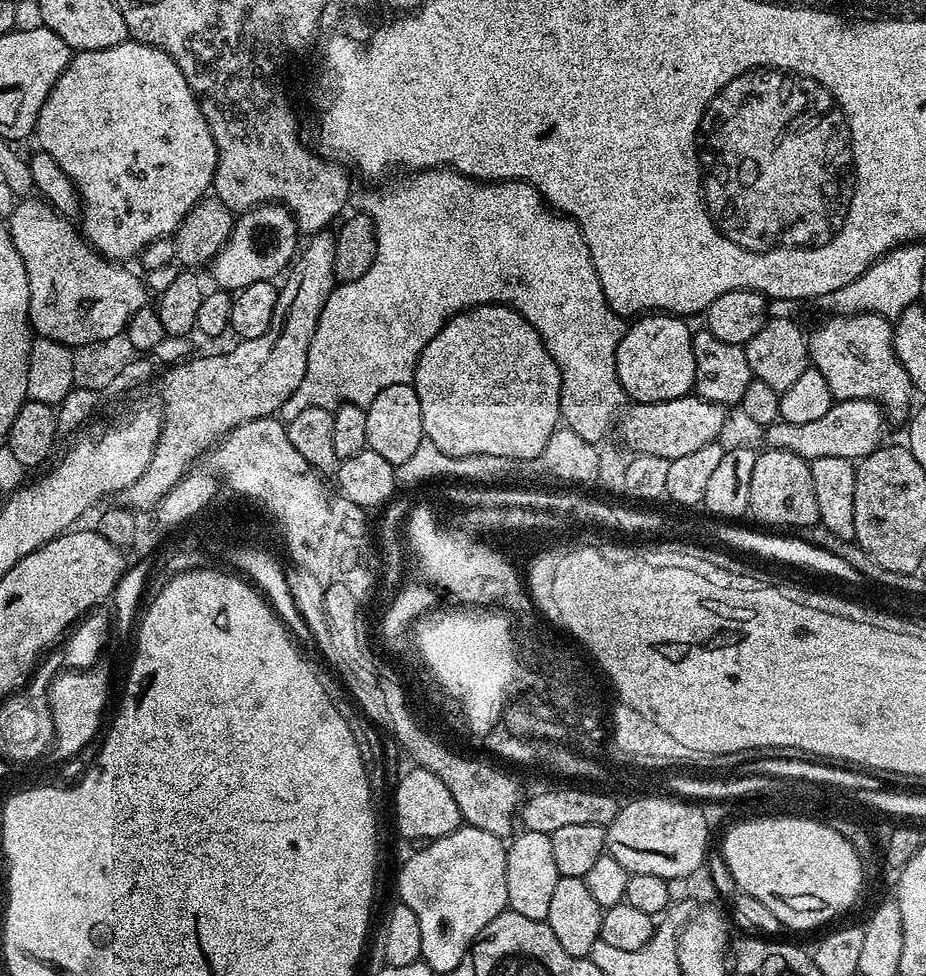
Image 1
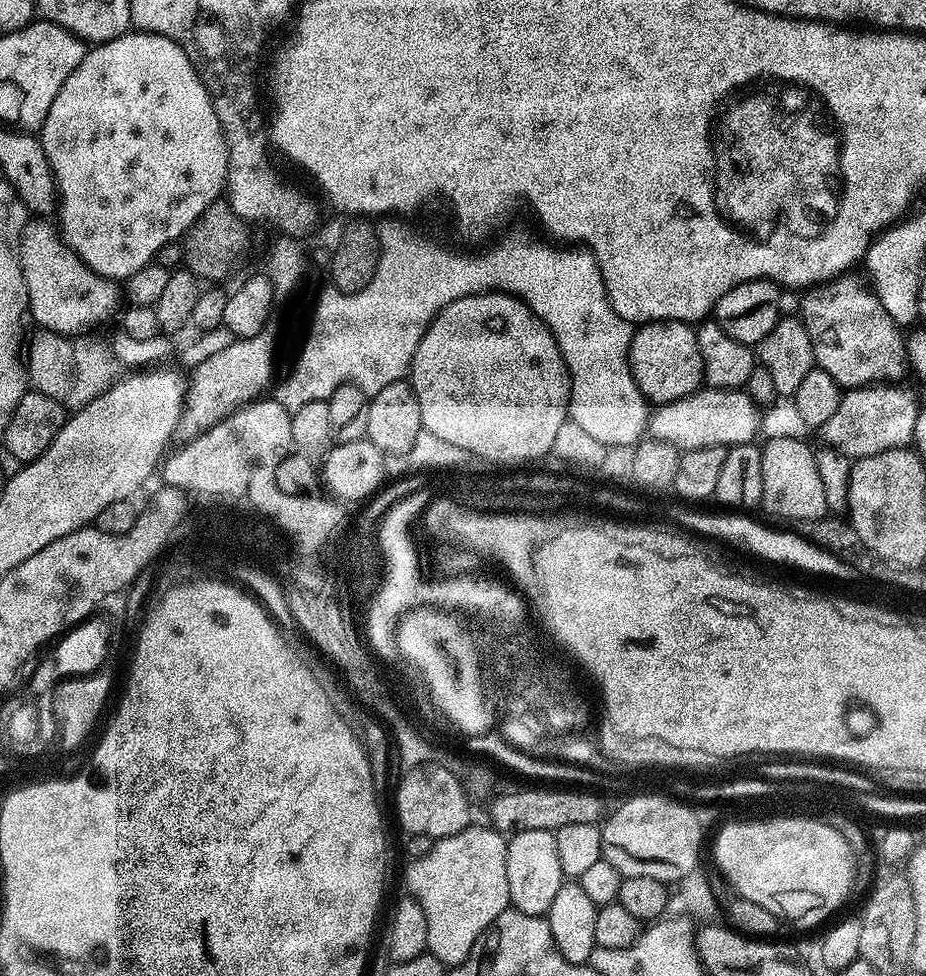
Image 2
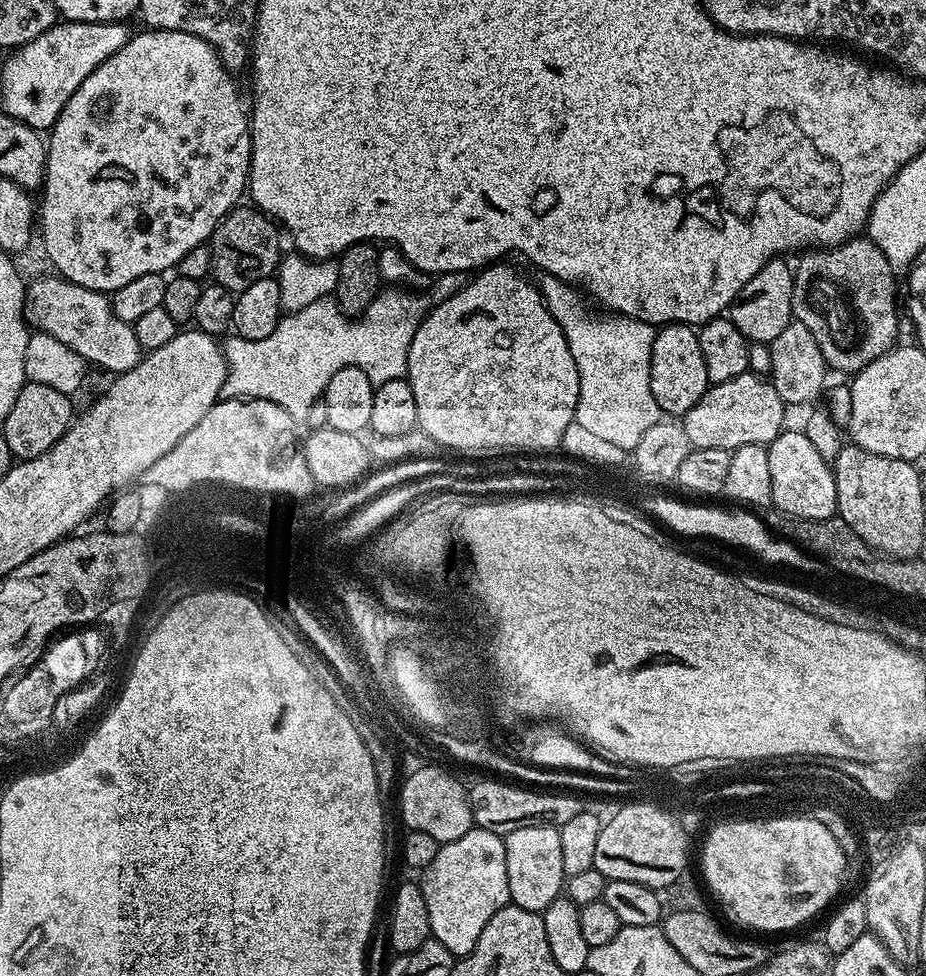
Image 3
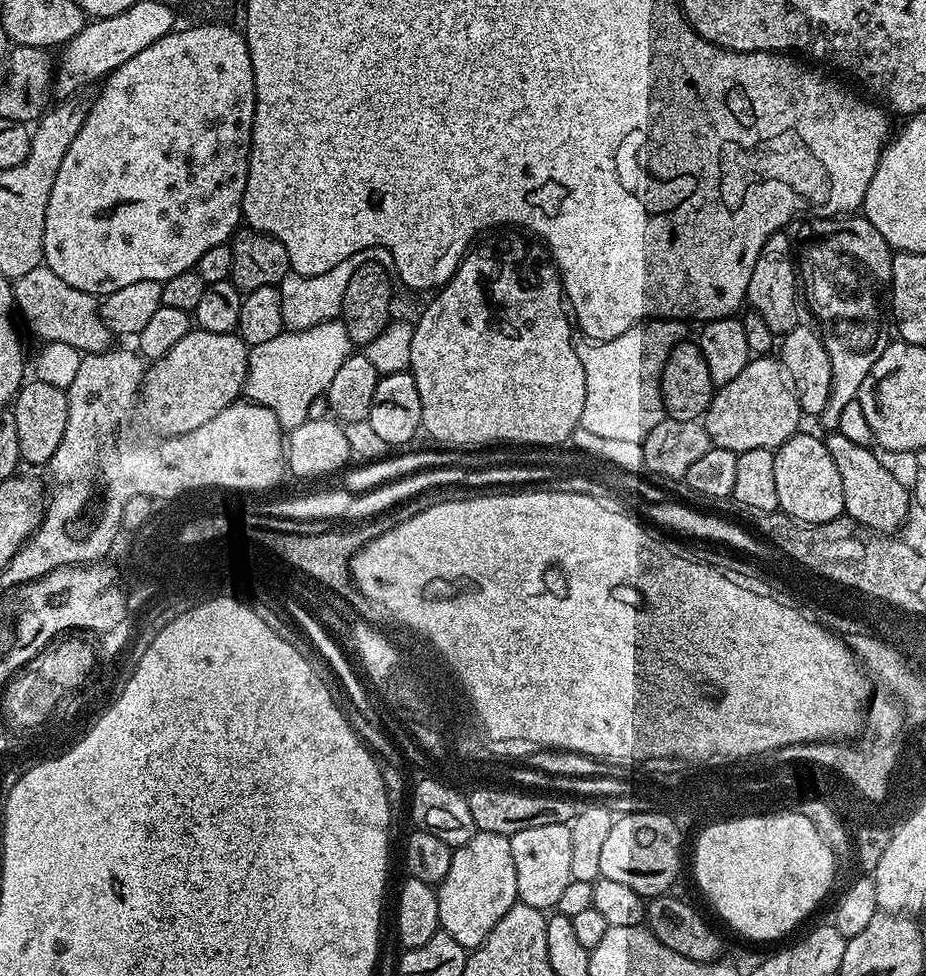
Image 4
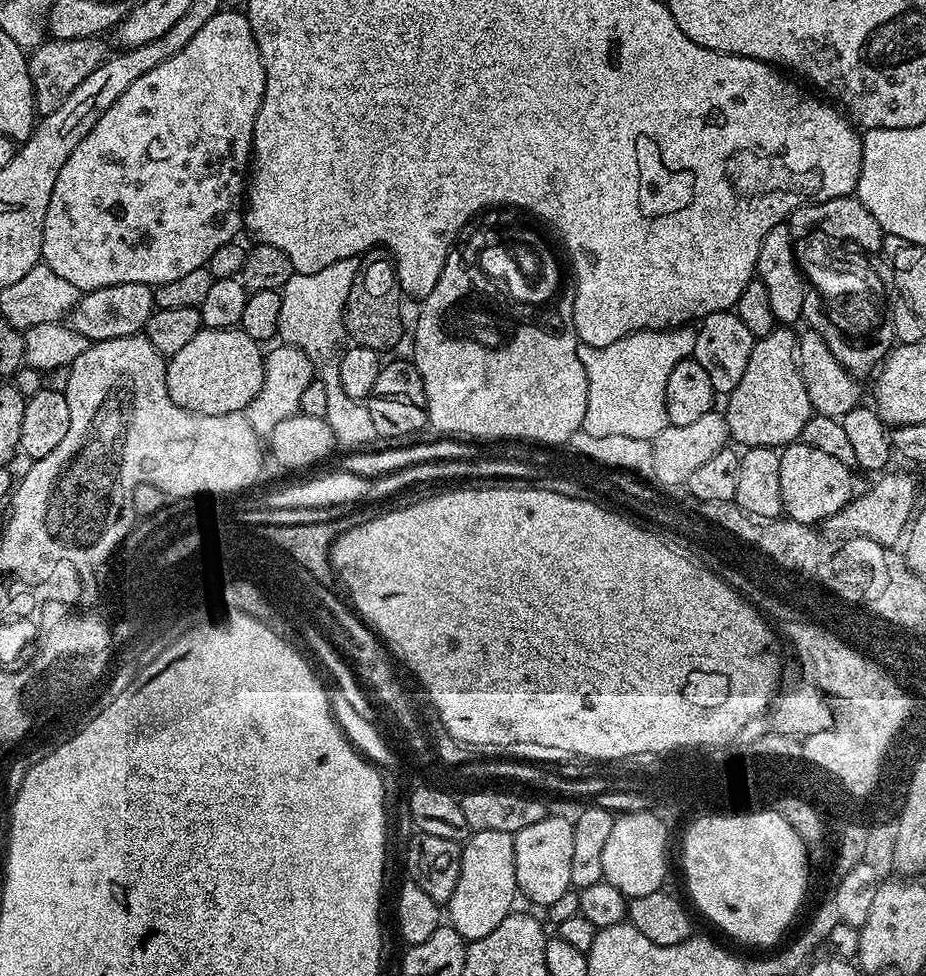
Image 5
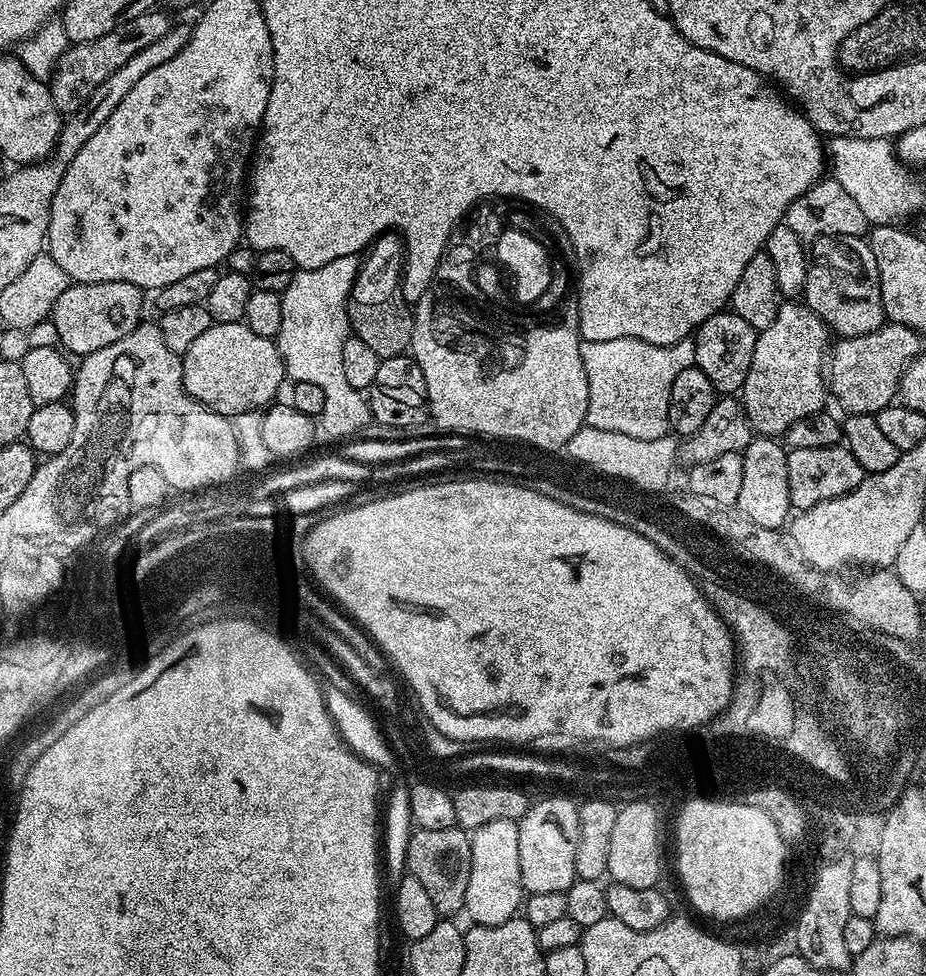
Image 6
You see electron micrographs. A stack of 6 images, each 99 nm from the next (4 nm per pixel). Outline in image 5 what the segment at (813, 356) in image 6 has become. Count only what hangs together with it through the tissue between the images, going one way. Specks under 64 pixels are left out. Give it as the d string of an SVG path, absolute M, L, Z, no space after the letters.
M776 326L768 336L757 339L752 347L750 362L746 362L742 382L727 393L728 405L722 408L722 415L729 437L737 440L737 445L774 449L787 446L800 440L802 426L806 426L814 414L810 394L806 394L800 366L796 363L794 345L798 336L792 331L788 326Z

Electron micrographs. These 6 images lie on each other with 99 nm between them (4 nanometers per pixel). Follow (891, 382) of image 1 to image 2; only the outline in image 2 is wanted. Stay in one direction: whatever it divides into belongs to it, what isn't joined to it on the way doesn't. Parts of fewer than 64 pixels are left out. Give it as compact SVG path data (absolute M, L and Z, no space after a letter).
M836 275L832 280L812 285L801 295L804 297L800 300L798 318L806 326L806 334L810 334L815 367L826 370L826 374L830 374L830 378L834 378L834 382L838 382L844 390L862 388L865 384L877 382L899 381L899 376L906 372L908 362L908 349L901 325L896 324L890 314L886 314L886 306L882 306L869 281L863 275L852 275Z

